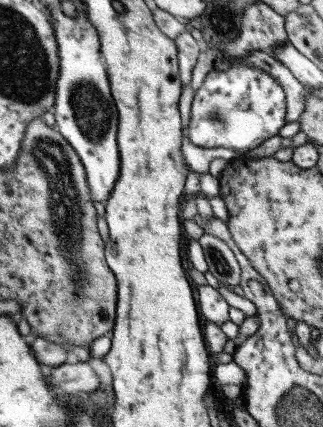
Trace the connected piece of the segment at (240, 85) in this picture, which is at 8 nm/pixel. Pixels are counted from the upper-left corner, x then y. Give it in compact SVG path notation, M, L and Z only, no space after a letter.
M219 55L221 71L215 67L205 75L203 83L197 87L191 107L189 121L181 129L183 137L201 149L229 149L235 155L247 155L247 151L259 147L273 135L279 135L279 129L285 123L287 115L287 91L283 85L267 73L265 69L249 61L233 61Z

